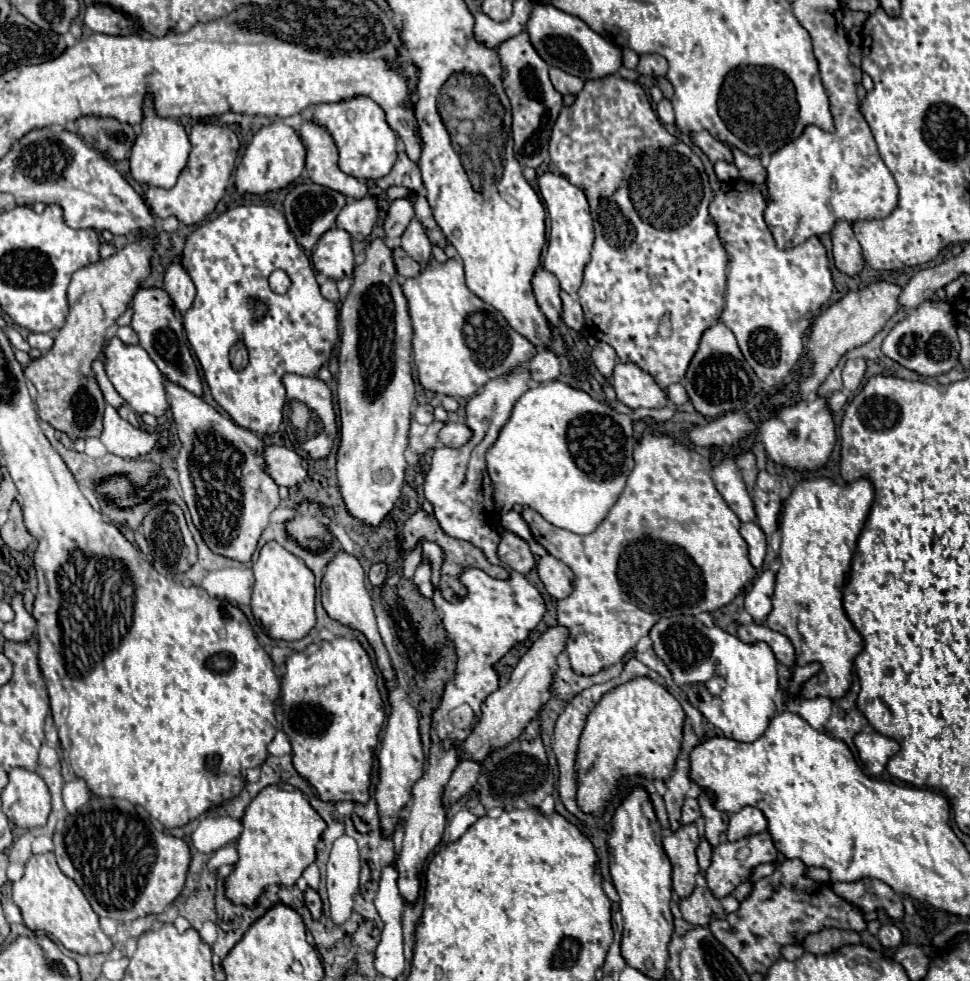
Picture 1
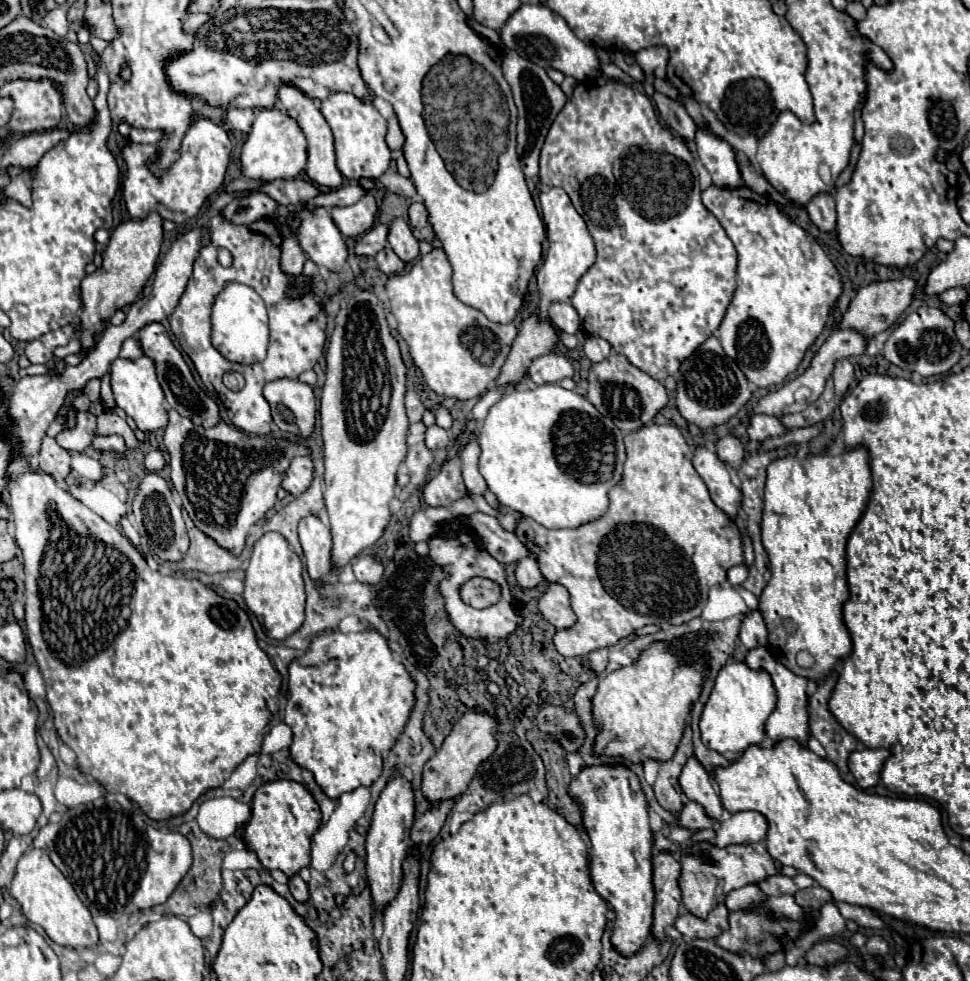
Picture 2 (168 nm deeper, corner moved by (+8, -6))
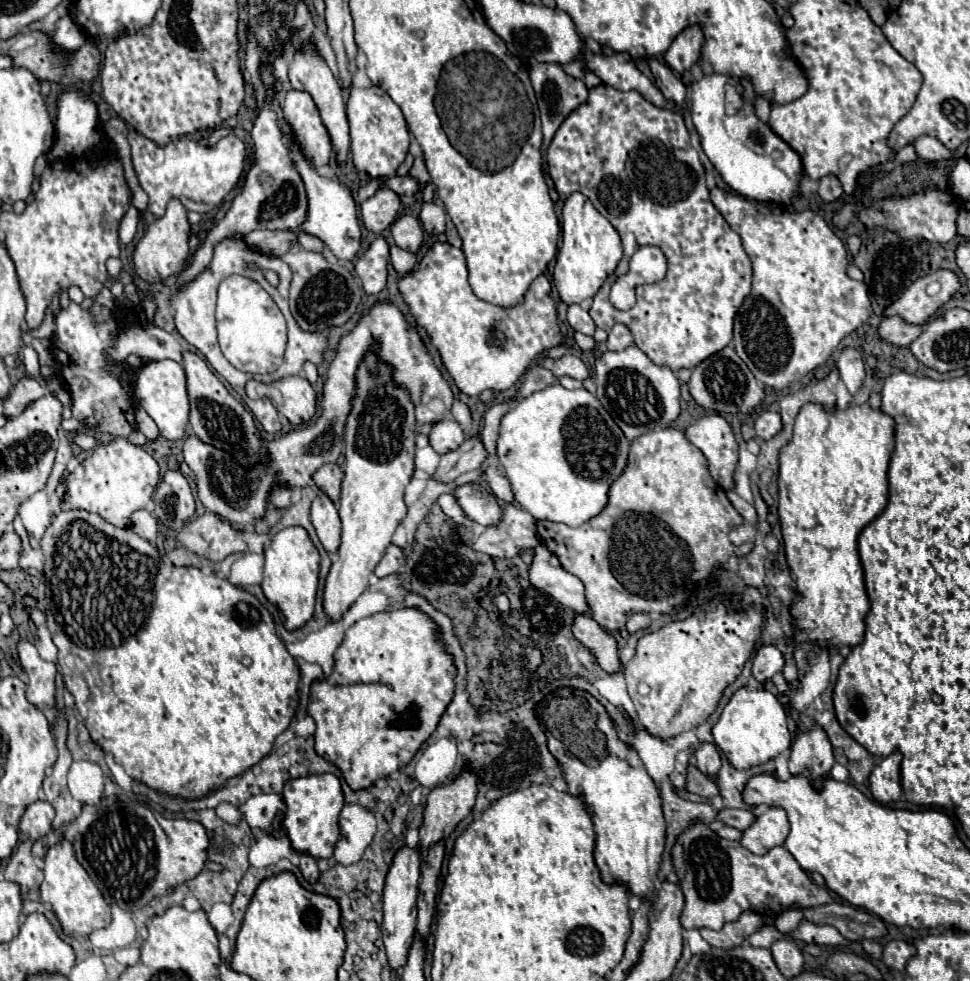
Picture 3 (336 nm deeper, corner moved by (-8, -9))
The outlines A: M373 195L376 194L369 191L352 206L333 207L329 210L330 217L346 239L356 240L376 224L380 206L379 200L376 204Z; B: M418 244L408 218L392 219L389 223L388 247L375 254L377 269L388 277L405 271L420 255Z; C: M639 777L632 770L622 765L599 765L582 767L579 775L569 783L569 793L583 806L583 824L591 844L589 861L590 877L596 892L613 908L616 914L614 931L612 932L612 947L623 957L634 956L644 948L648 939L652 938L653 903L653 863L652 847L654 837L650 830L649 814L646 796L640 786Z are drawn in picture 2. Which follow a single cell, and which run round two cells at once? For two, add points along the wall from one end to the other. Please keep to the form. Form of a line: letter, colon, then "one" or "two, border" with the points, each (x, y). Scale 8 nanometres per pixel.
A: one
B: two, border (388, 245), (397, 256), (407, 266)
C: one

